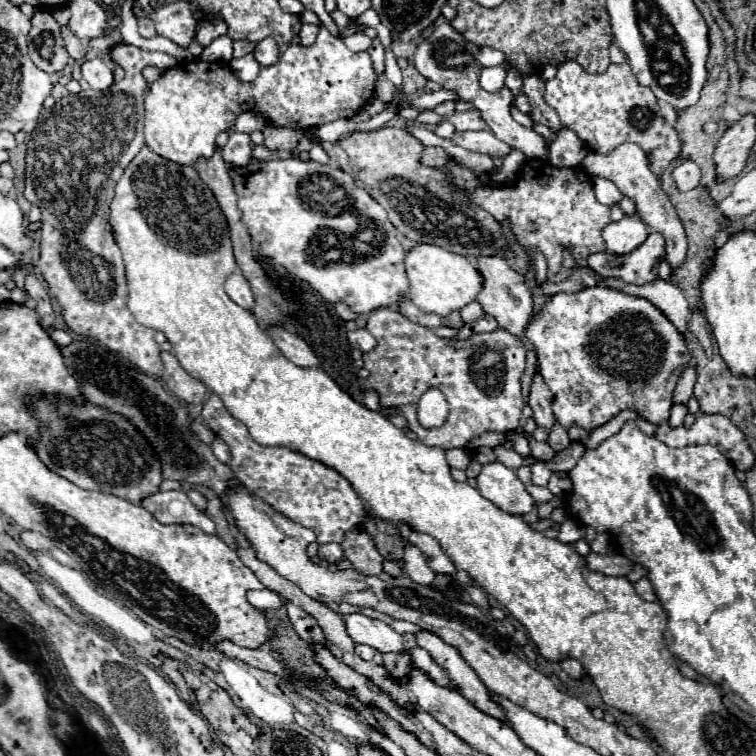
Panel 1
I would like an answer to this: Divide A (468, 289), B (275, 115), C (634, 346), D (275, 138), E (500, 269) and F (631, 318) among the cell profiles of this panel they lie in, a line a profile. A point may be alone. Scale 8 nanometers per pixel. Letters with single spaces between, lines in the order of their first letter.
A
B
C F
D
E

